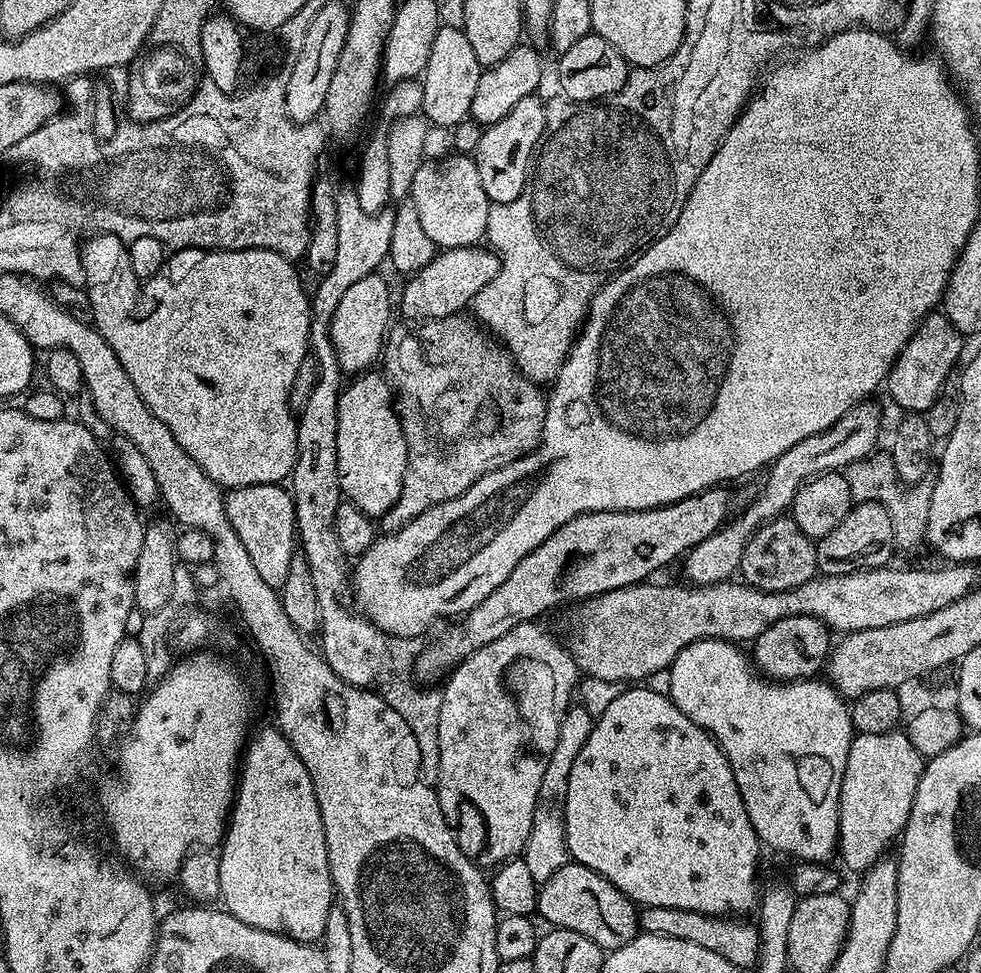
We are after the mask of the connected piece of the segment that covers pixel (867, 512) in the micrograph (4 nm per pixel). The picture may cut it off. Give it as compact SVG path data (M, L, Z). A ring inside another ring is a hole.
M862 500L853 503L851 510L821 540L815 541L816 566L821 573L841 576L847 572L858 572L866 568L887 565L894 553L894 526L890 514L883 504L876 500Z

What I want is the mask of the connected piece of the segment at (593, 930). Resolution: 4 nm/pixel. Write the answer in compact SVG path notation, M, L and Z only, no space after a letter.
M569 862L551 878L541 883L537 891L537 915L542 916L551 927L574 930L584 937L590 938L596 945L606 952L620 949L627 942L633 940L639 931L639 913L635 903L628 896L622 894L606 878L602 878L596 871L575 862Z

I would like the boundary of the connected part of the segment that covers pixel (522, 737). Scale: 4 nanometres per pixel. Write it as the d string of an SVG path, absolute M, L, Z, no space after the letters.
M529 622L520 624L514 630L510 630L510 634L474 650L456 665L443 681L444 690L439 693L441 709L434 713L434 750L440 759L435 787L438 789L440 805L449 822L455 821L456 807L459 806L460 800L465 800L476 807L477 814L484 819L484 849L480 852L479 863L488 870L517 859L523 853L530 838L536 801L540 799L540 787L544 777L545 761L530 751L526 743L526 729L516 709L516 701L504 692L507 670L516 660L537 660L548 664L556 675L561 689L568 690L576 684L578 669L572 653L561 641L559 644L540 622Z

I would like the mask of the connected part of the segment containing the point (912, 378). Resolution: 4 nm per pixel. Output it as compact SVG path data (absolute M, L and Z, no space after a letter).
M943 311L929 312L910 338L910 342L906 342L902 354L898 354L890 370L886 381L889 398L898 407L905 408L905 413L927 414L930 406L934 406L934 402L943 392L944 385L949 383L951 376L948 375L957 371L961 363L960 355L964 352L964 343L964 333L957 330L954 322L950 322L950 318L944 315Z

